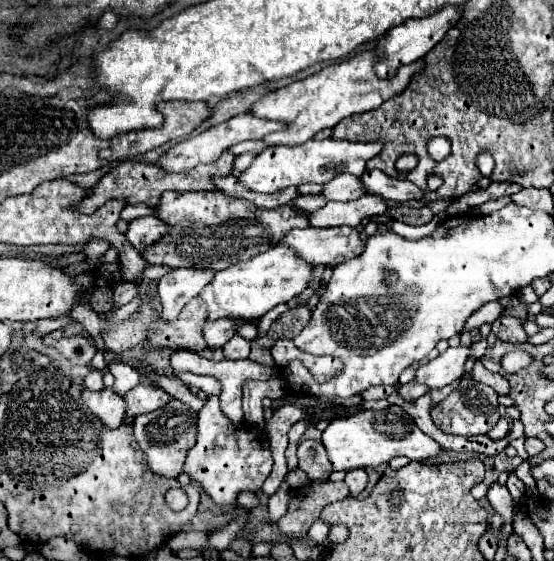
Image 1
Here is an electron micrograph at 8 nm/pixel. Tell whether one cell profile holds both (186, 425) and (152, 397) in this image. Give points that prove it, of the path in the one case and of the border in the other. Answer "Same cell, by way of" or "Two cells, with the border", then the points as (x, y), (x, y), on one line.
Two cells, with the border (135, 418), (138, 415), (151, 413), (156, 409), (161, 409), (162, 407), (165, 407), (171, 401), (171, 398)

